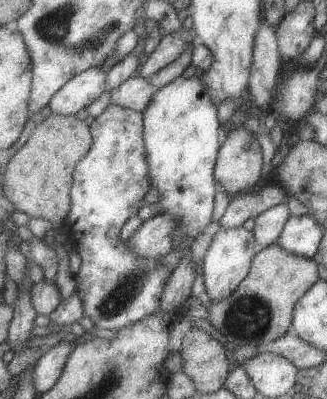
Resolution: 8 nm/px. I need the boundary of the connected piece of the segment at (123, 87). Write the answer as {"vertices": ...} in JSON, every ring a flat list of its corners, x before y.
{"vertices":[[143,75,129,77,125,82,110,91,111,104,121,105,126,109,143,111,153,100,158,88]]}

